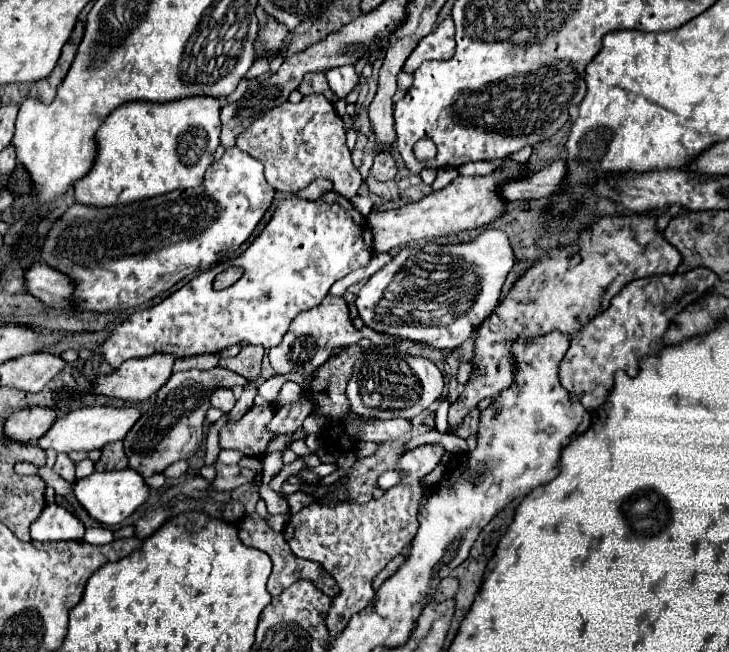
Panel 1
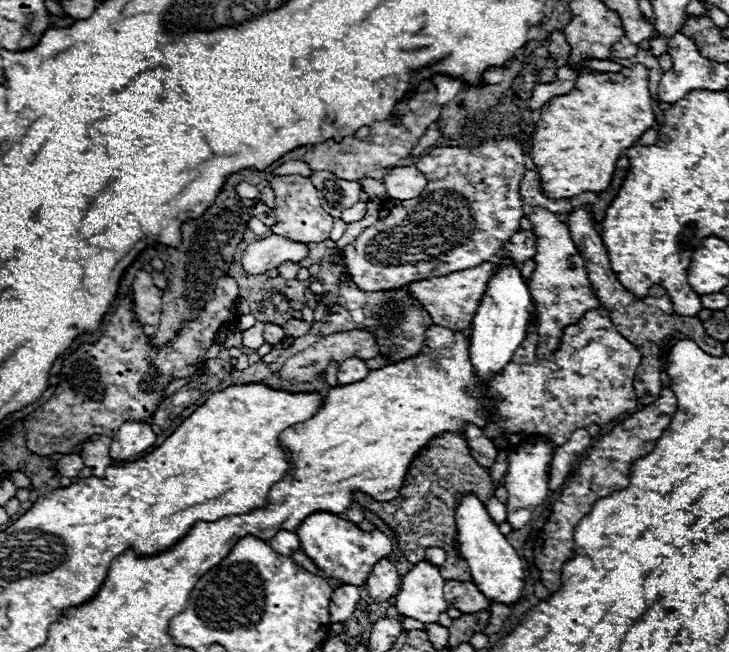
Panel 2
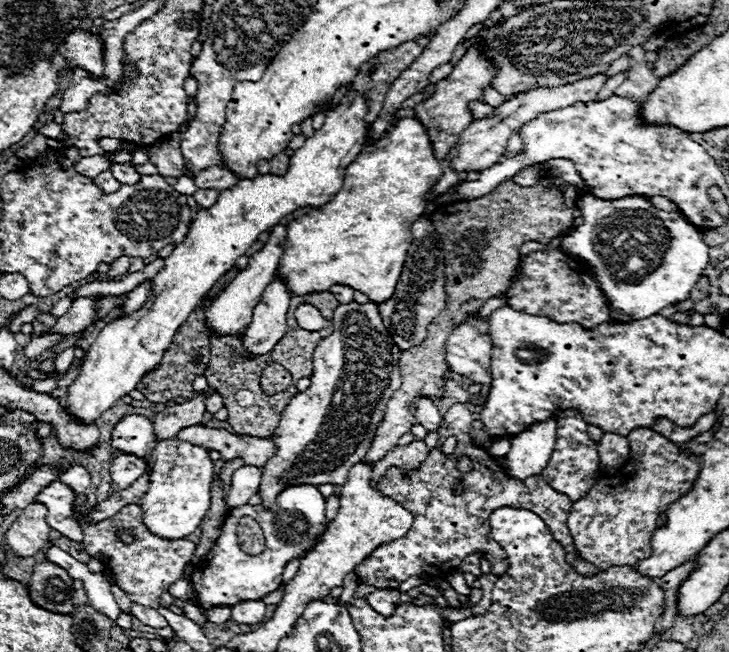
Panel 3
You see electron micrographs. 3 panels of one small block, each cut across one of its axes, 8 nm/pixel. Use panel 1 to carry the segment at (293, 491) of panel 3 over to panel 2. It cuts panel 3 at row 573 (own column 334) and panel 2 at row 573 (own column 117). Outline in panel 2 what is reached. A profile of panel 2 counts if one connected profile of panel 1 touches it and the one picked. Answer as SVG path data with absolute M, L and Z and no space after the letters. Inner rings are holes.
M316 512L312 516L308 516L308 520L304 520L304 524L300 524L300 528L296 530L296 534L300 536L300 550L312 558L312 562L324 570L328 576L332 578L340 578L346 584L354 584L360 586L368 572L372 570L372 566L390 554L392 544L388 540L386 534L374 530L372 534L358 530L356 524L344 520L342 516L330 514L330 512Z

